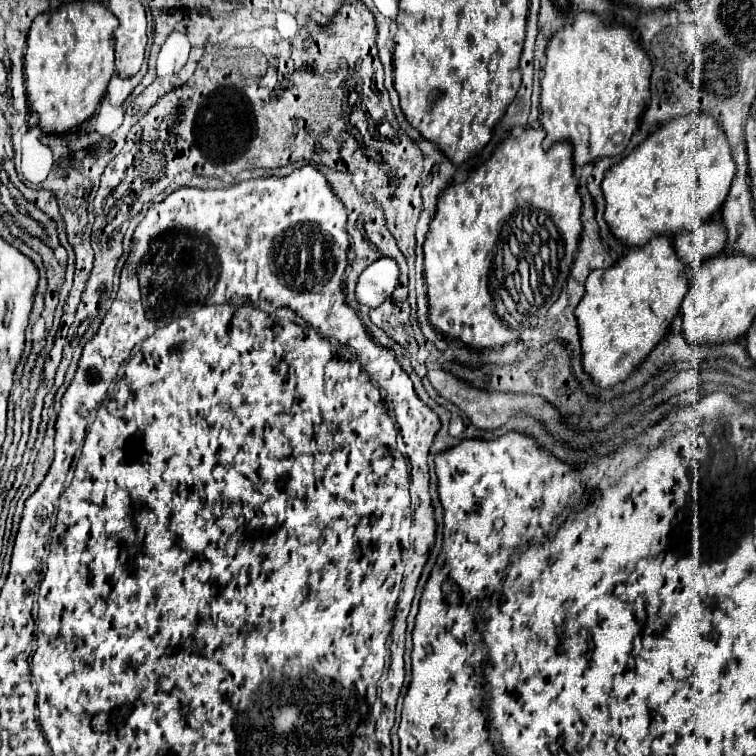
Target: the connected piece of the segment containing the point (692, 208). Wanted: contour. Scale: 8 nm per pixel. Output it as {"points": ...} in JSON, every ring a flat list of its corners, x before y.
{"points":[[710,114,682,116,660,126,658,132,650,134,640,146,636,146,622,162,614,164,602,182,602,192,606,200,604,220,614,234,614,238,628,246,642,246,656,234,676,236,684,230,696,230,714,216,714,212,724,204,728,196,736,166,730,154,730,144,726,134,720,130]]}

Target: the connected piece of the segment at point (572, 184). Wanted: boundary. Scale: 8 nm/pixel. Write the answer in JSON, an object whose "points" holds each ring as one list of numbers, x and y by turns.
{"points":[[524,130,520,138,508,136,492,154,488,162,484,162,478,169,473,170,468,179,462,184,452,184,448,186,440,198,438,198,438,210,434,220,430,222,430,230,424,240,424,276,426,276,426,286,428,286,428,320,430,324,442,332,444,336,456,338,464,342,466,346,472,346,480,352,488,348,502,348,510,342,522,340,522,332,528,328,536,328,544,324,548,308,558,300,560,292,566,286,574,252,578,248,580,232,582,232,582,222,580,222,580,212,582,212,582,200,578,194,578,180,574,176,574,164,572,164,572,146,568,142,558,142,554,144,548,152,542,148,544,140,544,130]]}

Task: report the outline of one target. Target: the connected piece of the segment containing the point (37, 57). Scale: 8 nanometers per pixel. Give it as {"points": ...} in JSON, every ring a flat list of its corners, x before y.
{"points":[[70,2,36,16,24,54,26,96,44,134,66,134,96,112,114,74,116,16,96,2]]}

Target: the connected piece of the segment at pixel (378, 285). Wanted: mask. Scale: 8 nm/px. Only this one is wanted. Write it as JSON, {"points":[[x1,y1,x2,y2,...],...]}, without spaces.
{"points":[[380,258,372,262,356,282,356,300,362,306,380,306,398,286,398,266,392,258]]}

